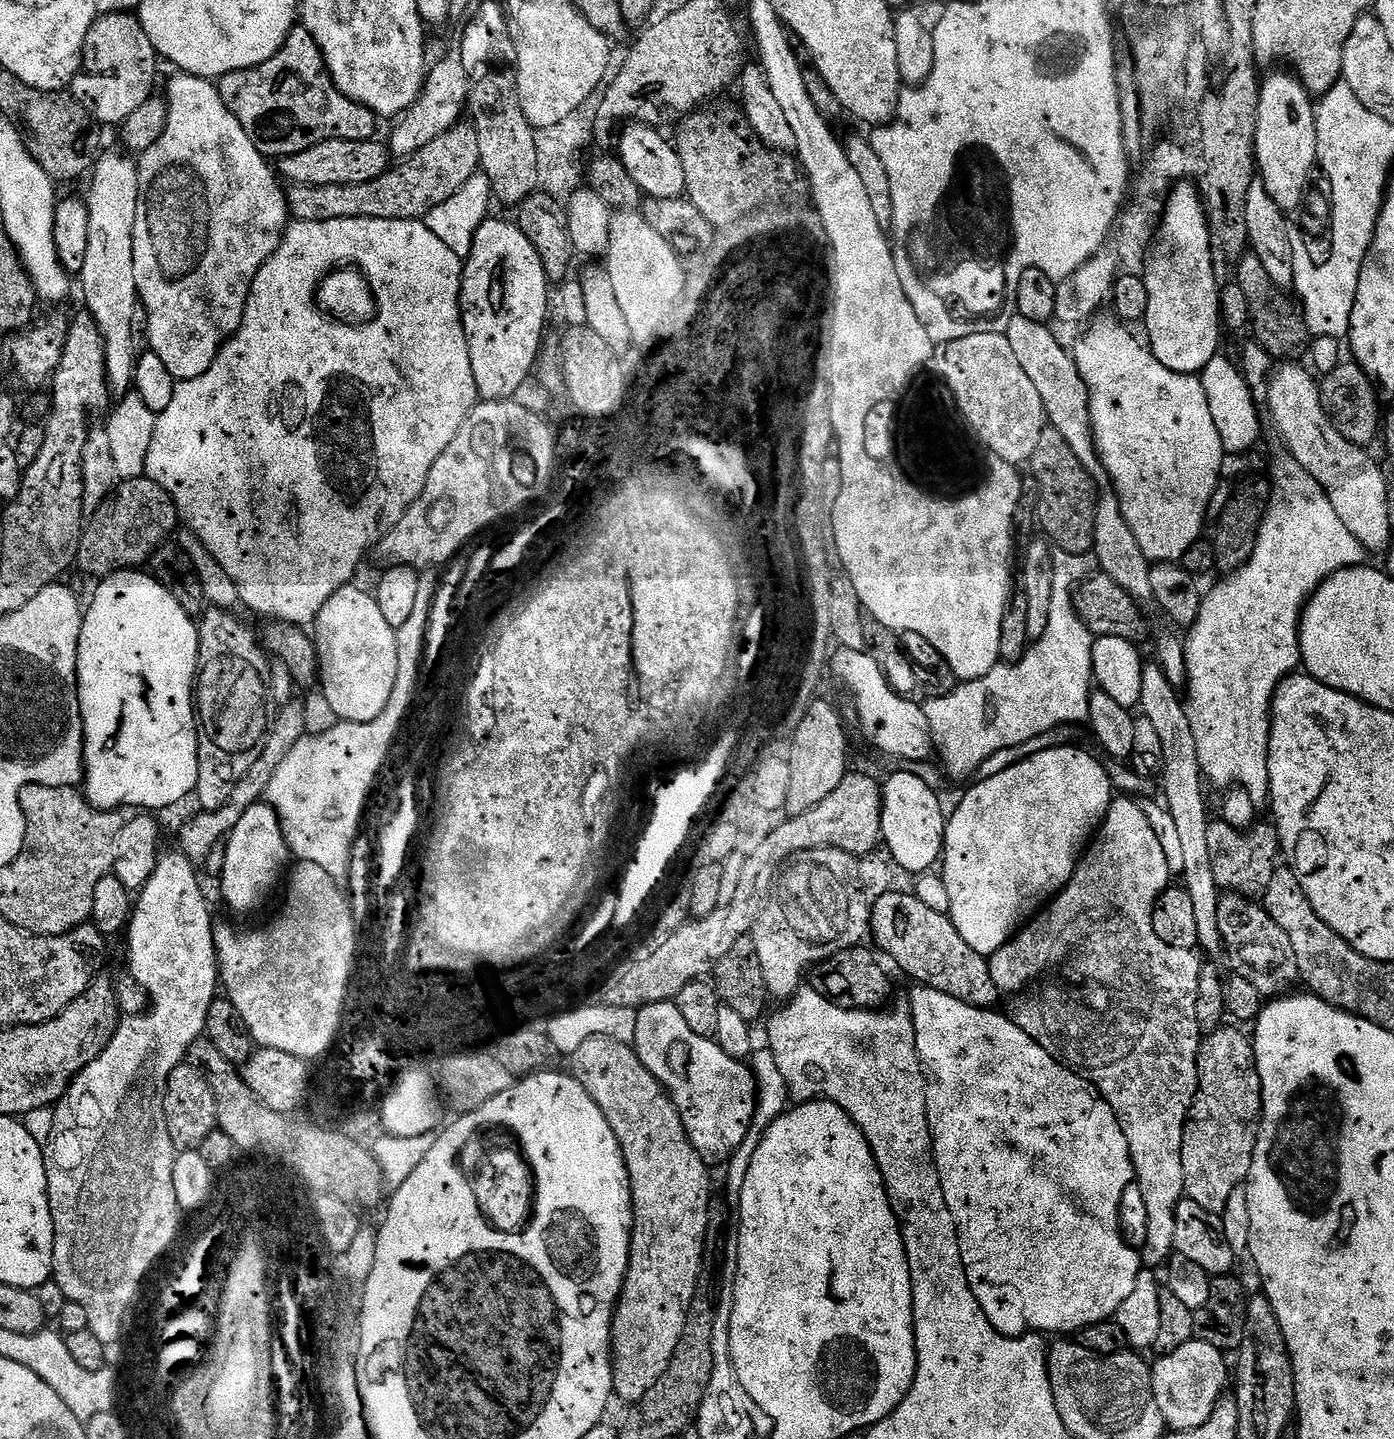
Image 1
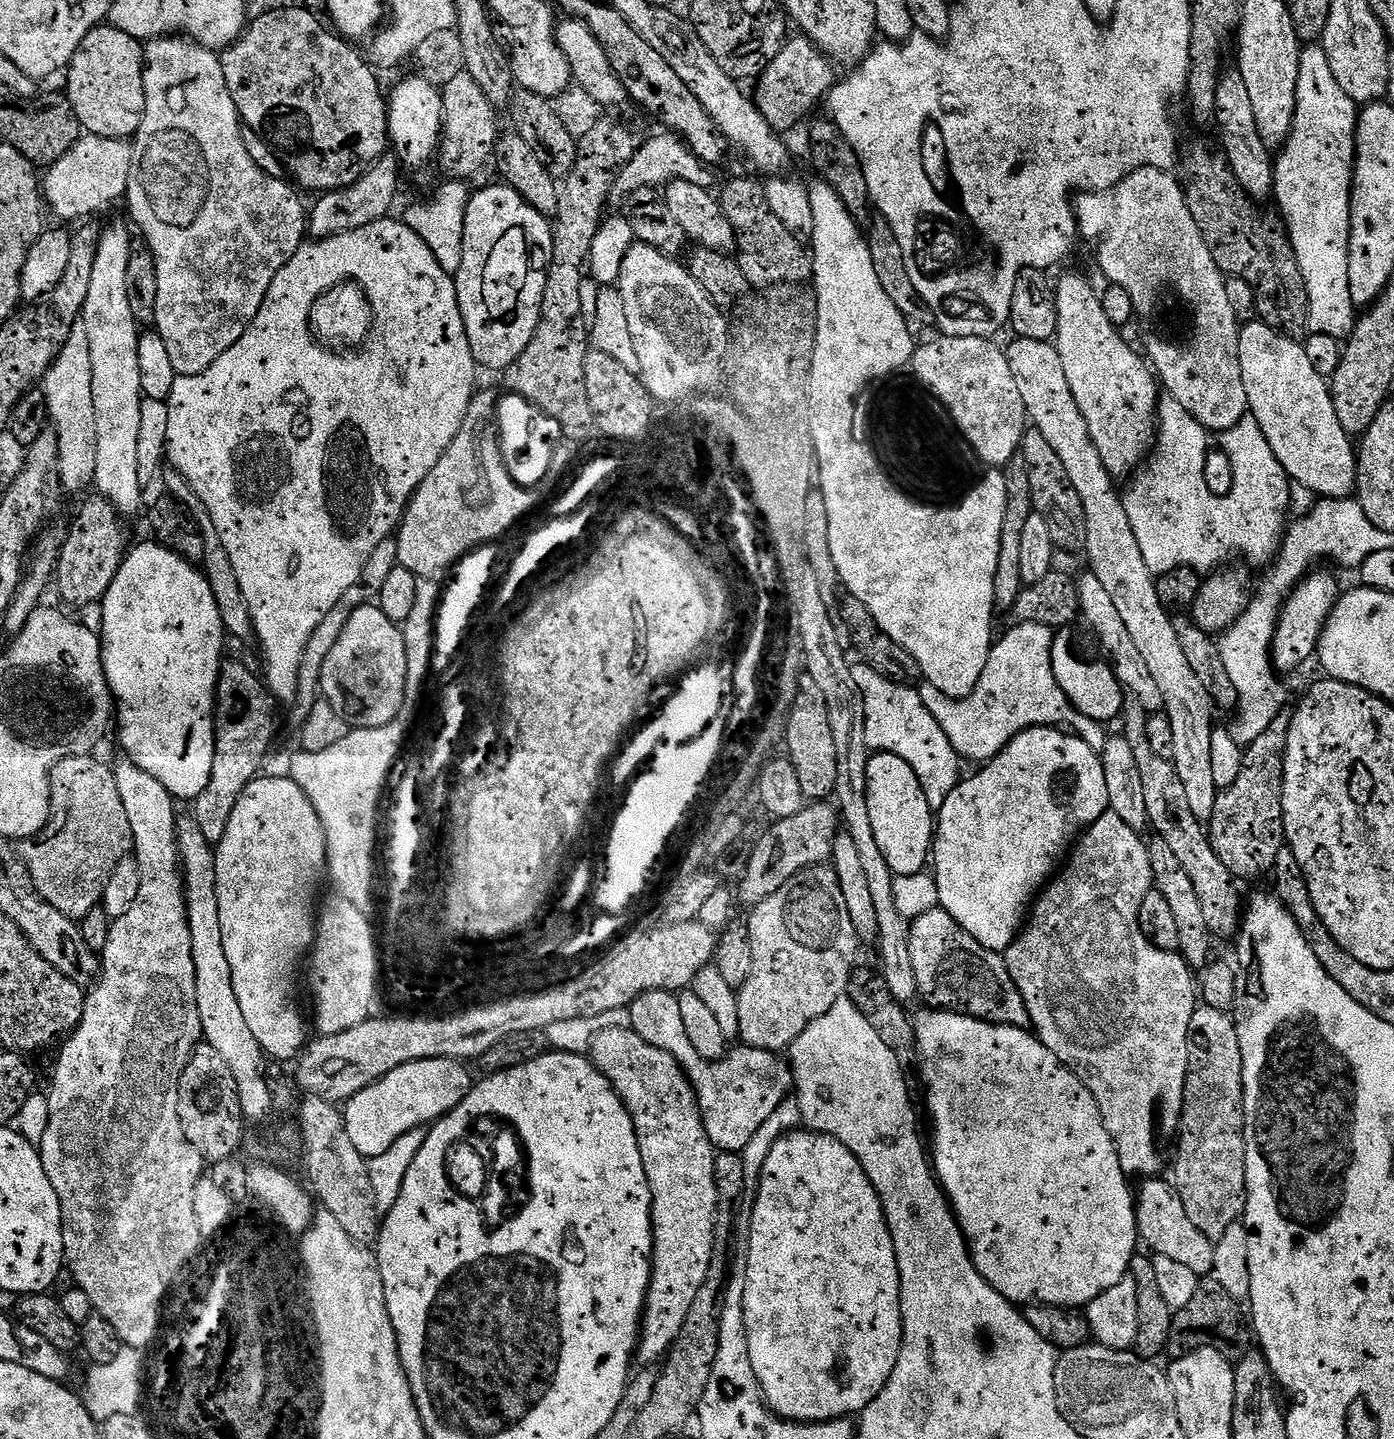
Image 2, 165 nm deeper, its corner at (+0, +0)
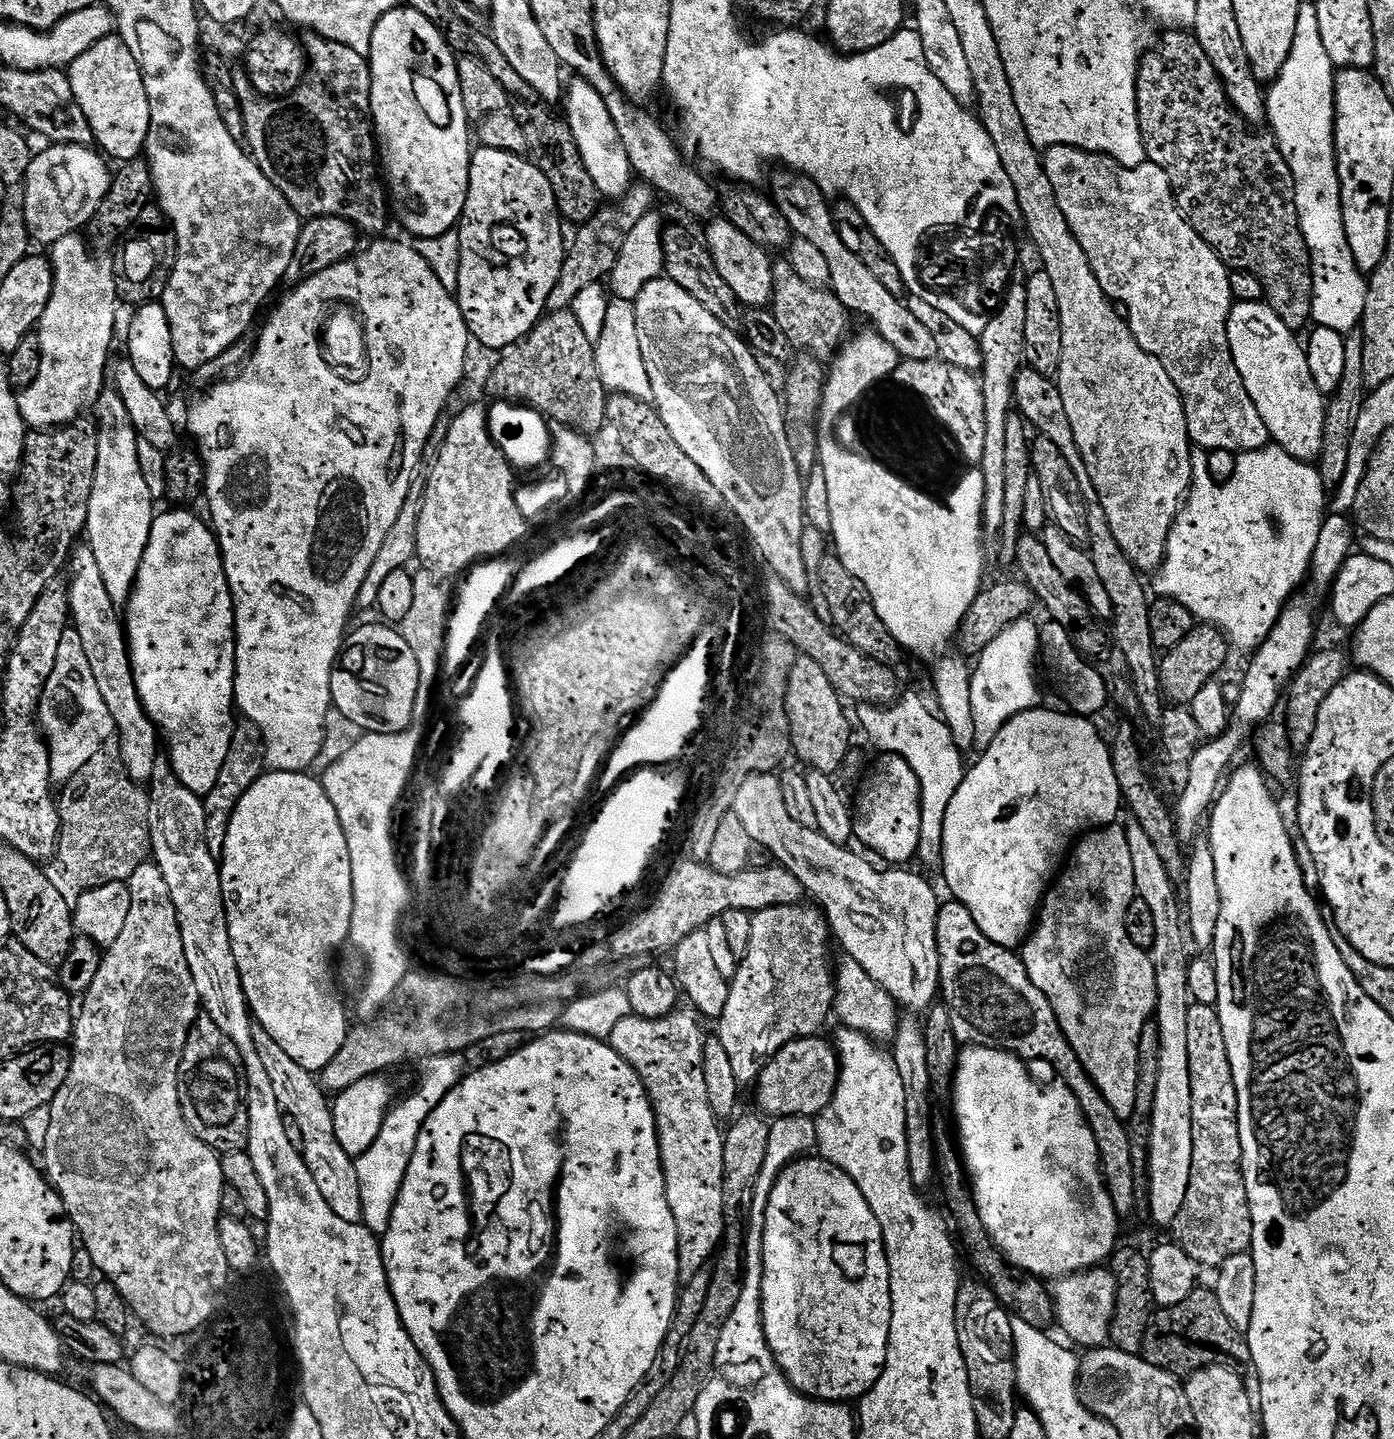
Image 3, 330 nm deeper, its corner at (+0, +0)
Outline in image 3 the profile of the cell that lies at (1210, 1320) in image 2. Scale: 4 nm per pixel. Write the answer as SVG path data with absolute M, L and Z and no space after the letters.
M1204 1286L1196 1287L1190 1298L1186 1298L1186 1302L1178 1302L1178 1306L1160 1308L1153 1315L1146 1330L1142 1355L1154 1366L1177 1378L1187 1378L1193 1372L1217 1366L1233 1370L1252 1368L1252 1355L1245 1333L1239 1332L1234 1322L1226 1318L1215 1291Z

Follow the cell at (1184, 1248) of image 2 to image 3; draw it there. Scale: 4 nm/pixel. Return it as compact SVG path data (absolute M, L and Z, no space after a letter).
M953 899L940 905L936 923L936 941L940 959L939 995L942 997L942 1004L948 1008L950 1022L953 1024L954 1034L959 1043L964 1046L977 1044L983 1048L1001 1048L1003 1052L1013 1052L1025 1062L1032 1059L1045 1059L1046 1062L1050 1062L1057 1077L1073 1092L1082 1106L1090 1130L1098 1142L1100 1163L1106 1180L1116 1182L1116 1184L1107 1185L1110 1198L1116 1207L1117 1217L1125 1218L1124 1216L1130 1214L1132 1216L1137 1211L1138 1190L1136 1190L1136 1160L1132 1157L1134 1145L1129 1136L1129 1129L1125 1121L1121 1120L1118 1114L1114 1114L1114 1110L1110 1110L1110 1102L1106 1102L1106 1098L1100 1093L1096 1083L1088 1077L1088 1071L1084 1069L1084 1064L1078 1058L1078 1054L1074 1054L1054 1014L1054 1006L1050 1006L1046 994L1042 994L1042 990L1038 990L1038 986L1030 982L1030 974L1026 974L1023 959L1013 949L1003 948L990 942L990 938L986 938L986 934L978 930L978 922L970 918L970 910L966 910L966 906L962 906Z

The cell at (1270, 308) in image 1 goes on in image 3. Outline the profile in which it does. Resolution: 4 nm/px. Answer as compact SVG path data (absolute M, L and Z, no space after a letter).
M1168 30L1163 35L1164 37L1149 52L1147 49L1141 55L1140 69L1136 71L1136 121L1144 139L1144 155L1151 163L1162 166L1166 178L1170 178L1170 186L1172 193L1176 196L1176 205L1180 207L1180 213L1186 217L1188 225L1220 255L1220 261L1229 270L1252 272L1254 278L1258 278L1258 282L1262 282L1264 300L1272 307L1274 314L1278 314L1278 318L1282 322L1286 322L1286 326L1292 332L1303 333L1312 324L1312 259L1308 253L1306 238L1300 229L1294 174L1290 170L1286 158L1280 153L1280 148L1276 145L1276 137L1272 135L1271 131L1253 130L1232 109L1224 84L1218 78L1214 66L1210 66L1210 58L1206 58L1206 50L1202 50L1195 35L1188 30Z

